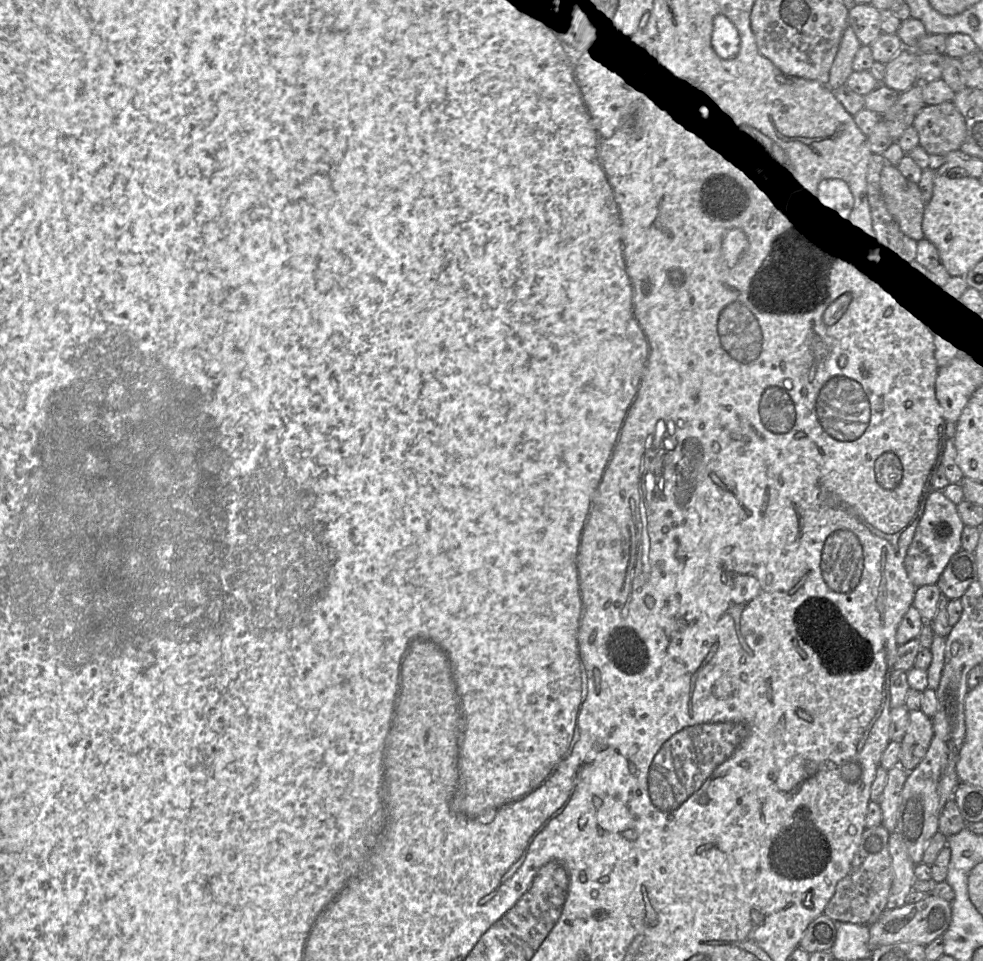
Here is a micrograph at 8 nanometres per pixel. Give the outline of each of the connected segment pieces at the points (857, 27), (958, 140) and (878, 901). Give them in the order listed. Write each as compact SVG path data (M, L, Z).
M856 4L848 11L848 26L862 45L870 46L882 33L880 11L871 4Z
M952 101L938 105L925 105L914 119L913 127L919 135L919 145L931 156L942 158L947 153L959 150L966 138L964 117Z
M883 825L865 828L849 873L837 883L835 893L823 911L833 921L871 925L887 909L893 882L889 837L890 833Z

